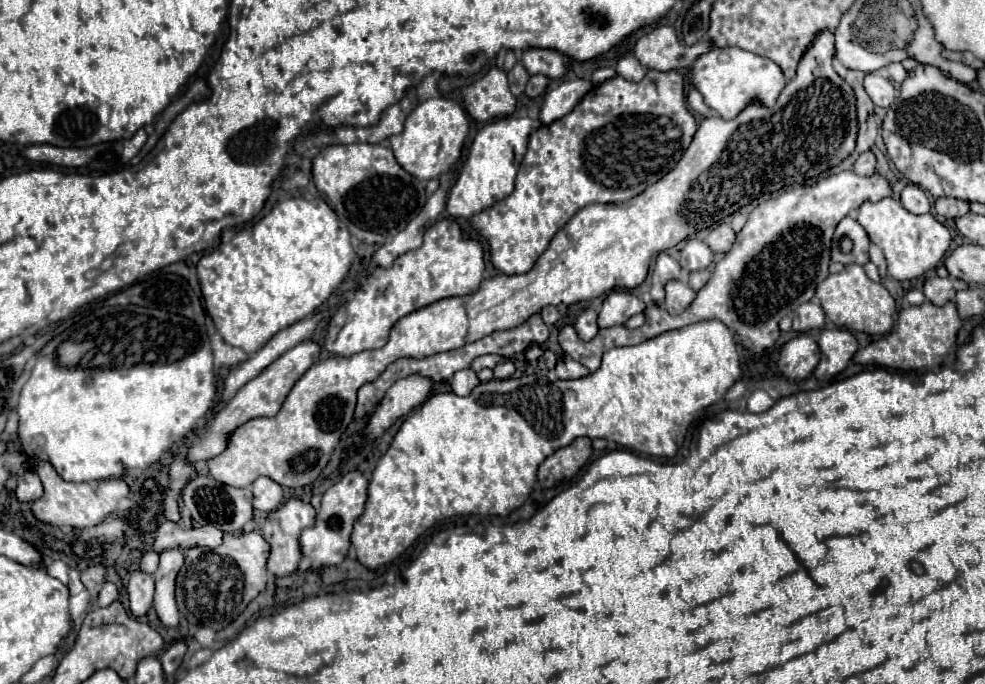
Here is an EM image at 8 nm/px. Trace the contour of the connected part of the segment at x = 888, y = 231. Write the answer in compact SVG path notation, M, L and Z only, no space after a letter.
M892 197L876 203L865 202L859 208L857 222L865 228L871 242L875 242L887 258L889 274L895 280L913 280L933 270L951 244L949 230L931 214L914 215Z

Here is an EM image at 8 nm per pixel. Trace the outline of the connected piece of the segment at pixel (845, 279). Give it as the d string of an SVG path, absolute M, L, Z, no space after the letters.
M851 264L845 266L839 274L829 274L819 286L817 286L817 298L821 300L821 308L825 316L839 328L865 332L869 336L883 336L893 330L897 306L893 296L885 290L885 286L875 284L867 278L863 266Z

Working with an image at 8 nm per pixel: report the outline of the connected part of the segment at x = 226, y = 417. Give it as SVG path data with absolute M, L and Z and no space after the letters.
M305 340L299 342L295 348L287 350L285 354L281 354L273 364L269 364L257 378L253 378L251 382L247 382L235 396L233 400L219 412L215 414L215 420L211 422L211 426L207 428L207 432L203 434L203 438L189 450L189 460L191 462L201 462L201 460L209 460L217 454L221 454L227 446L227 436L241 424L245 424L251 418L257 416L275 416L283 404L283 400L287 398L287 394L291 392L293 384L317 362L321 354L321 346L313 340Z

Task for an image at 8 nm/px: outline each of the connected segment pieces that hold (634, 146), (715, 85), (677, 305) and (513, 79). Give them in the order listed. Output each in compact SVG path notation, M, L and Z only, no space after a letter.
M647 70L641 82L611 78L595 86L567 116L541 126L529 138L529 150L517 172L515 190L505 200L493 204L471 218L471 224L489 240L491 262L503 274L525 274L545 252L551 238L587 204L625 202L641 194L675 168L697 132L697 120L685 104L685 80L679 72Z
M713 48L707 54L701 54L693 64L693 84L703 94L705 102L719 112L721 118L731 120L737 118L741 110L745 110L751 102L759 102L763 106L775 106L787 78L783 70L769 58L759 54L741 50L741 48Z
M671 280L665 286L665 310L669 314L681 314L695 300L695 292L681 280Z
M517 60L517 64L513 66L513 70L511 70L507 76L509 76L509 88L511 88L511 94L521 96L521 94L525 92L527 82L529 82L529 72L525 70L525 66Z

